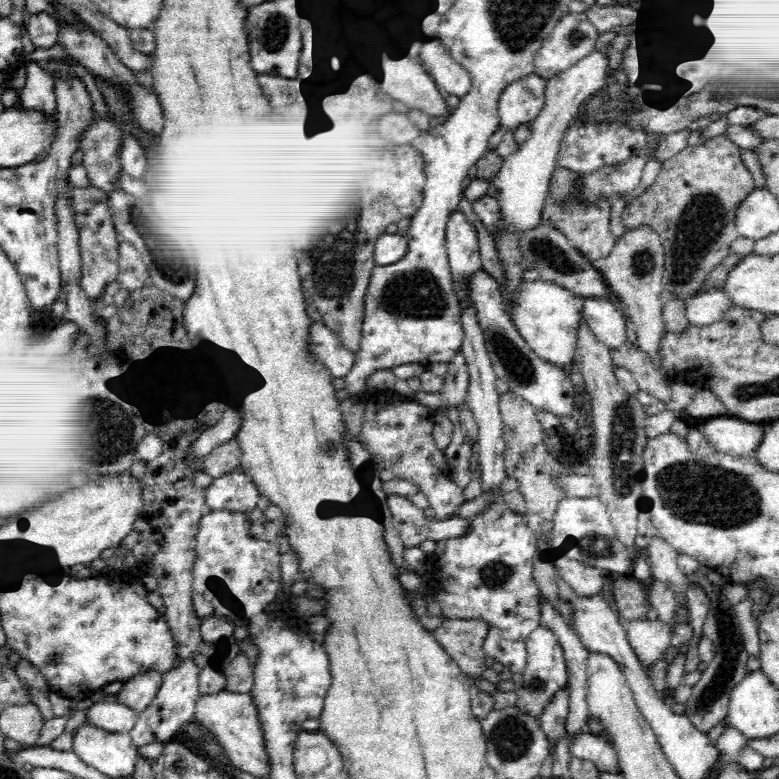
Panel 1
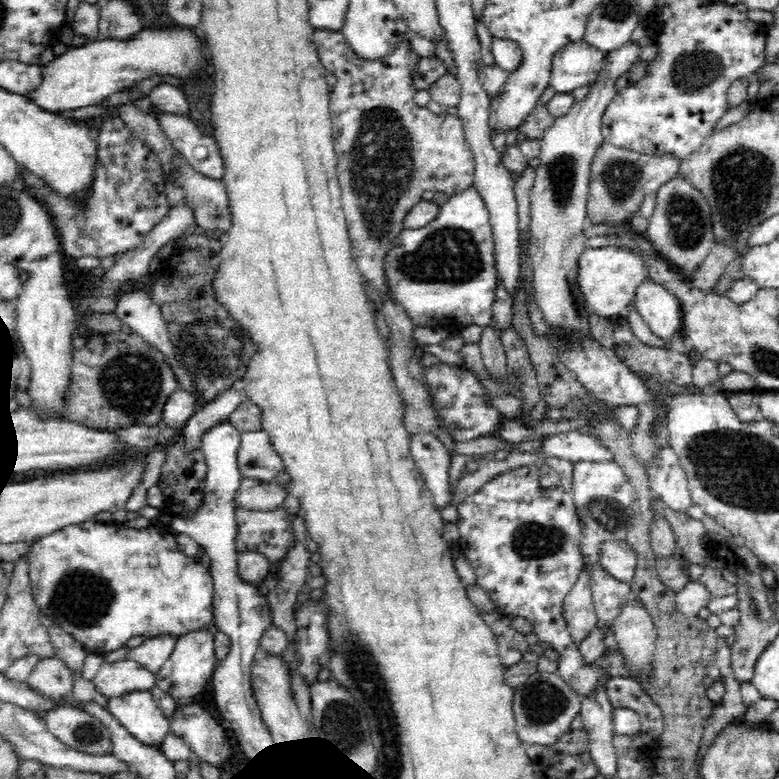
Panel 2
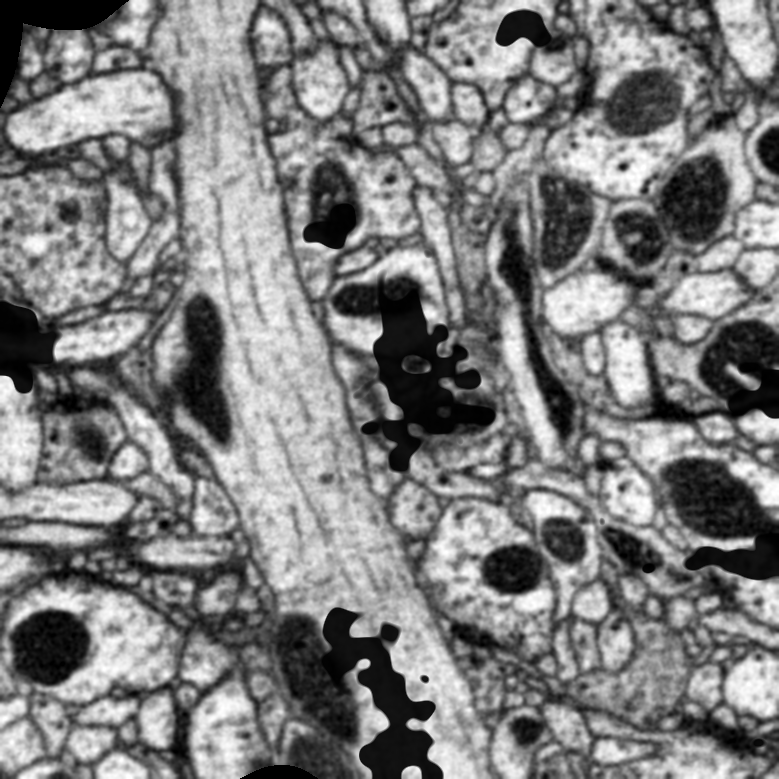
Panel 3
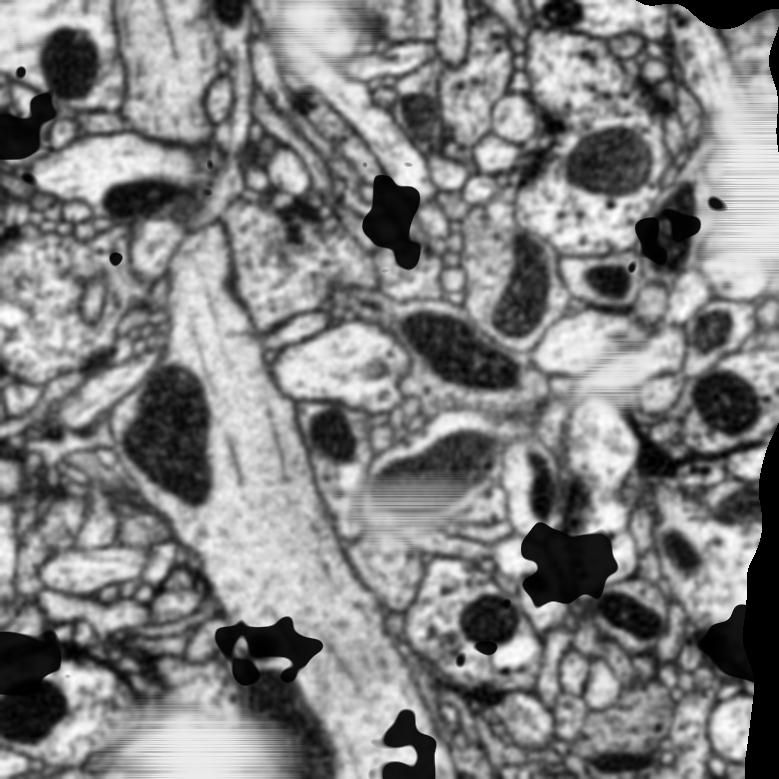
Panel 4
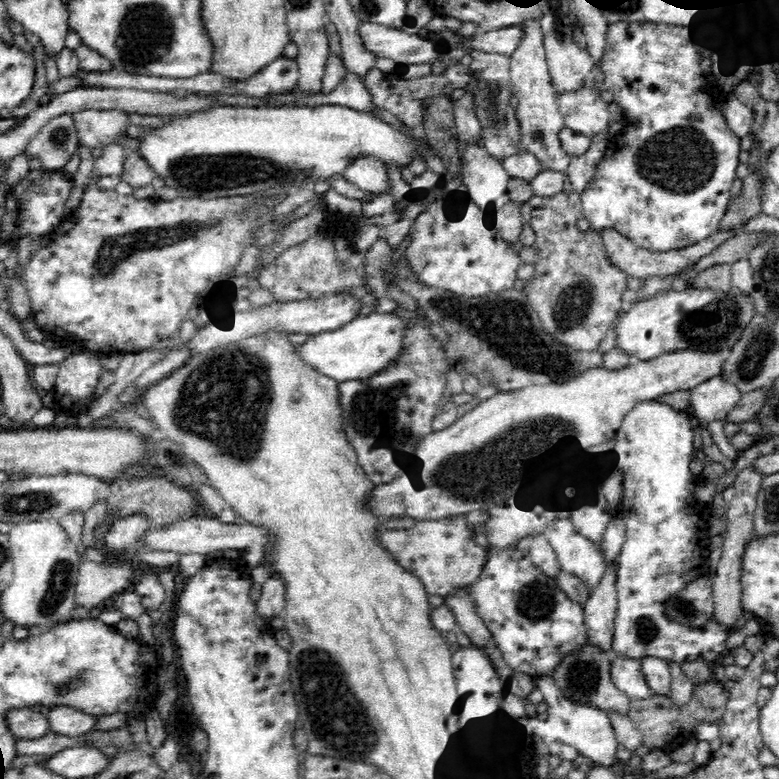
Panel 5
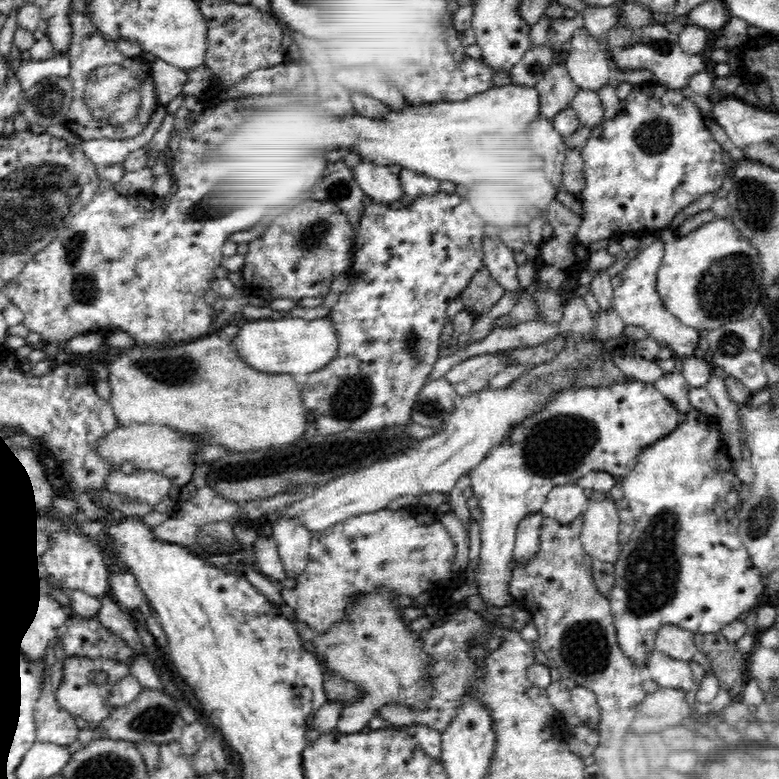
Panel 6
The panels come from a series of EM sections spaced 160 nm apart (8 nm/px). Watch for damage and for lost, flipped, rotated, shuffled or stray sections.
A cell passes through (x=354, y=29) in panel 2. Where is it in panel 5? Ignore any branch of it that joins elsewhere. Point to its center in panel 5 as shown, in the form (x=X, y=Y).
(x=370, y=176)

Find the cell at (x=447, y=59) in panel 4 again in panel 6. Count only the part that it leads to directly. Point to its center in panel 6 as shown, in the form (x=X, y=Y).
(x=543, y=139)

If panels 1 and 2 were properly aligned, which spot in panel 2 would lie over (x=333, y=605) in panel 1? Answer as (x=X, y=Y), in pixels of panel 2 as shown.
(x=364, y=564)

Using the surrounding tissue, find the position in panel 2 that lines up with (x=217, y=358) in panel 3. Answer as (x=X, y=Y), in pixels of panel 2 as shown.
(x=258, y=312)

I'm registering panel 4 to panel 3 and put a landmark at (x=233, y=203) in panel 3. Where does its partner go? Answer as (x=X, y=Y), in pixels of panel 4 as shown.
(x=202, y=266)

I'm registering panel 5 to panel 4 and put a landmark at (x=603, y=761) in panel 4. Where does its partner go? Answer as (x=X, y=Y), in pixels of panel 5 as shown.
(x=649, y=752)

